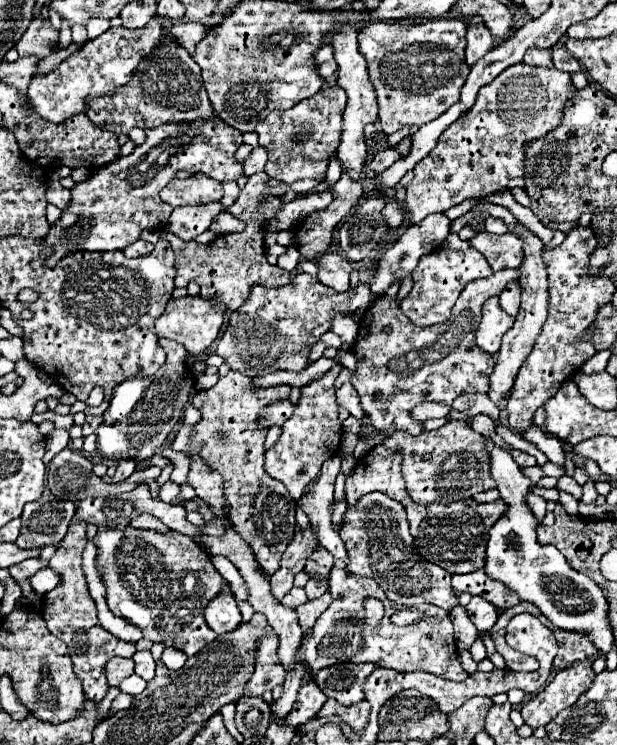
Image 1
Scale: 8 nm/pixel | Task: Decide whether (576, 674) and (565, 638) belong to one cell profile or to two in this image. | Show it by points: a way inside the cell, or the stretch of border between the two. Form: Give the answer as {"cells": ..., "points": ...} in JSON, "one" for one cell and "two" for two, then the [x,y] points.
{"cells":"two","points":[[558,671],[566,669],[571,665],[579,664],[581,661],[593,659]]}

